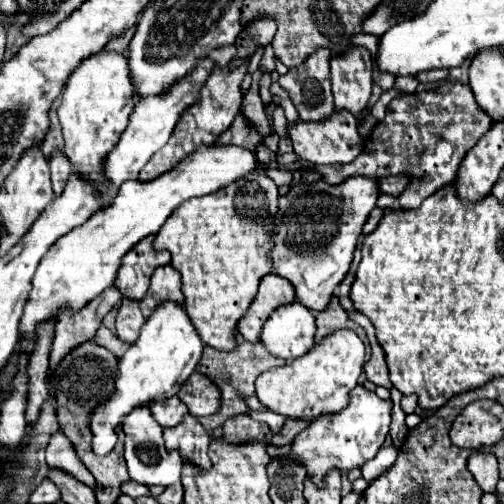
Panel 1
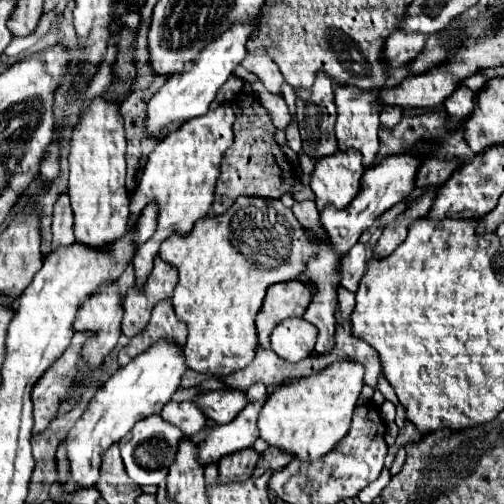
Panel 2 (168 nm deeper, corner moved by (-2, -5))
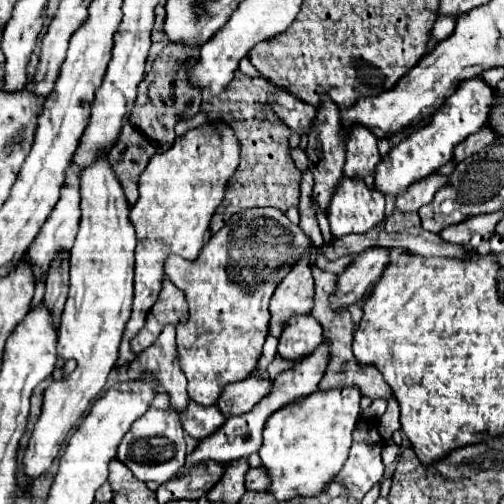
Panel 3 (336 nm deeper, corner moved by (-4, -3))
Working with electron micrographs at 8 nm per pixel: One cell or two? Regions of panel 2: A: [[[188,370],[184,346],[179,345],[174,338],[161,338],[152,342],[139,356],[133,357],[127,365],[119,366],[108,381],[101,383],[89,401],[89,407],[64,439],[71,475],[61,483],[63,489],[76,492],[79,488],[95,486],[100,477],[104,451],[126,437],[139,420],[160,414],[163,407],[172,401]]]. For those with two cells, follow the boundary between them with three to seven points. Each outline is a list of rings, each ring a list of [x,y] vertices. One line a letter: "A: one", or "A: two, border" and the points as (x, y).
A: one

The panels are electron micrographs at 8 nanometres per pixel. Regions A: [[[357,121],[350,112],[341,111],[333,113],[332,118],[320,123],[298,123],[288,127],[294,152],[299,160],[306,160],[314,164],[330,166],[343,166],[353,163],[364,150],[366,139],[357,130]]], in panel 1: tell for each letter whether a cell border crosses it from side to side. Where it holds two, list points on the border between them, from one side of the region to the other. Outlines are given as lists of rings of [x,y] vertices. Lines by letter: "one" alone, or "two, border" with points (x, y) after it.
A: one

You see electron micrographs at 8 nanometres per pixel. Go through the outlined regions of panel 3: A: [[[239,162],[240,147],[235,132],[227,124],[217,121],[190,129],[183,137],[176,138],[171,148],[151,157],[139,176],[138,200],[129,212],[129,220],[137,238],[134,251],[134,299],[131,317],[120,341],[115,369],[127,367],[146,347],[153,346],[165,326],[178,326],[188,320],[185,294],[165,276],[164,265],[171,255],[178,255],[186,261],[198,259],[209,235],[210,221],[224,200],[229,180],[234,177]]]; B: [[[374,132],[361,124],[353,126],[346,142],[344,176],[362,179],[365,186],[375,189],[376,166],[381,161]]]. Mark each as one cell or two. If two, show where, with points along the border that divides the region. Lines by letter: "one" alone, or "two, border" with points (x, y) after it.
A: two, border (164, 275), (160, 293), (146, 314), (144, 324), (129, 342), (130, 349), (137, 356)
B: one

